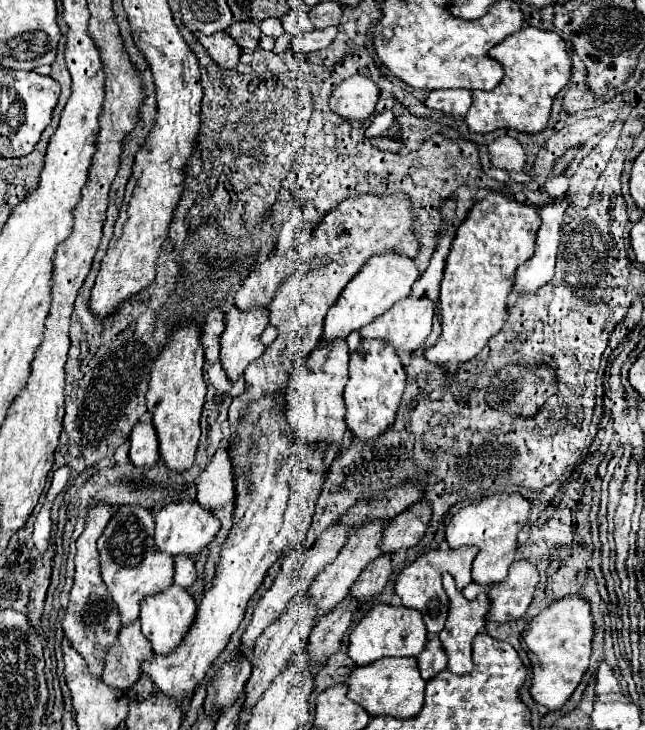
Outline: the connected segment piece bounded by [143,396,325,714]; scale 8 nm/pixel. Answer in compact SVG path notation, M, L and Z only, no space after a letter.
M269 396L247 408L239 438L241 442L233 446L237 470L233 530L223 544L215 580L199 604L199 616L187 640L183 640L171 656L155 654L151 662L143 664L143 672L171 702L183 708L183 714L187 712L185 702L201 686L213 662L227 648L231 636L243 622L247 604L263 584L267 570L279 560L287 544L305 538L323 484L323 448L303 448L303 444L295 444L285 412Z

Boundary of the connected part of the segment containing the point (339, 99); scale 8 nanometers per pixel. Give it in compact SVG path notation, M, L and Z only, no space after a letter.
M351 76L343 80L331 94L329 108L345 120L367 120L377 106L379 86L367 76Z

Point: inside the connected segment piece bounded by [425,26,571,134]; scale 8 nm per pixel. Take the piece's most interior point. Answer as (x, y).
(537, 64)

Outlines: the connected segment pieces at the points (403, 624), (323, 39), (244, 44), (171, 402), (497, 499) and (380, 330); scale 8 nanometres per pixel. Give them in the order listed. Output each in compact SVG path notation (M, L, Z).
M375 604L349 636L349 656L357 666L373 664L387 656L419 656L427 644L427 628L417 610L391 604Z
M329 26L329 28L323 28L323 30L313 30L313 32L307 32L299 38L293 38L293 44L291 48L295 52L313 52L313 50L321 50L321 48L327 48L337 36L337 28L335 26Z
M245 20L245 22L233 22L231 26L231 38L243 48L243 50L255 50L261 40L259 22Z
M187 324L177 330L169 344L155 360L147 390L147 410L153 416L153 426L159 438L159 452L163 462L173 472L185 472L195 462L195 452L201 438L201 410L205 402L205 380L203 380L203 346L195 324Z
M493 494L483 498L477 506L461 508L445 528L445 540L451 548L477 546L479 554L473 560L471 576L477 584L495 584L507 578L509 566L515 562L517 534L529 522L531 502L521 494Z
M423 296L419 300L401 300L395 308L387 310L379 320L359 330L361 338L383 340L393 346L397 354L413 354L431 332L433 302Z

